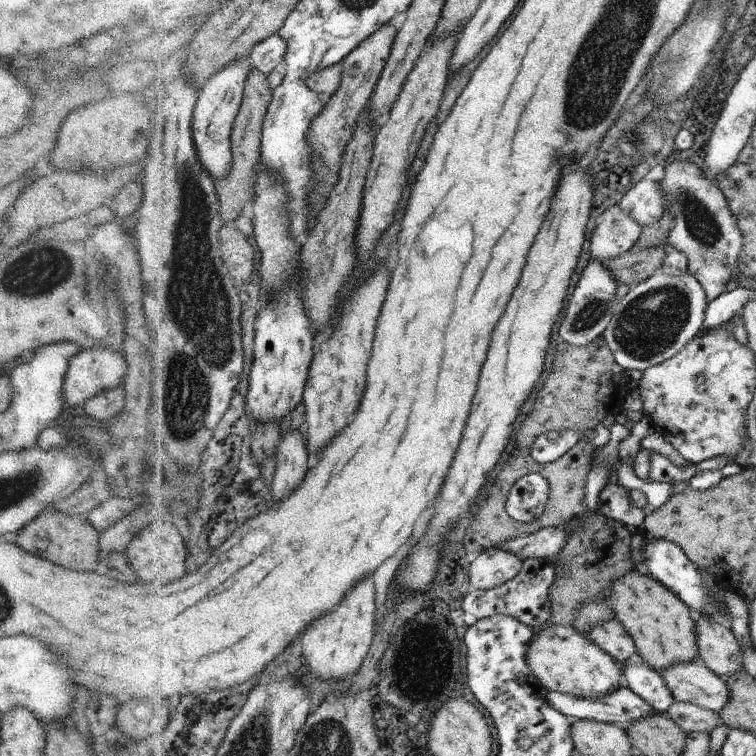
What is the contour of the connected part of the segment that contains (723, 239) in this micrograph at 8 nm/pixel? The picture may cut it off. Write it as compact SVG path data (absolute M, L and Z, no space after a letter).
M668 160L664 169L666 175L660 182L665 192L665 208L675 215L666 242L686 254L688 271L704 286L705 296L712 303L726 293L726 285L733 280L739 264L744 236L738 218L733 216L725 194L689 160Z

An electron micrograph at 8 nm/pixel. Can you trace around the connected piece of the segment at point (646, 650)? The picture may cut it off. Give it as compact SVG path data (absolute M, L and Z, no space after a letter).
M636 570L616 578L607 592L607 603L615 618L630 631L638 647L636 655L655 670L672 664L692 663L699 658L695 616L676 594L649 574Z

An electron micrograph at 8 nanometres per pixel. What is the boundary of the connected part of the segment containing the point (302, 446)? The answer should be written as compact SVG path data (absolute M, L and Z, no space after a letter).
M305 428L290 429L282 438L277 449L276 474L274 477L274 500L282 500L290 496L294 488L306 478L310 464L308 464L309 444Z

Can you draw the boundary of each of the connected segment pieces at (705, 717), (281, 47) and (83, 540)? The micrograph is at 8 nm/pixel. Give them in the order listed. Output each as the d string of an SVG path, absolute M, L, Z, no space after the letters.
M675 700L665 713L687 734L712 733L712 730L718 726L713 710L691 703Z
M277 33L255 47L250 56L252 66L267 75L276 70L284 70L288 50L289 43Z
M46 508L21 530L13 542L30 555L34 554L70 571L86 573L97 571L101 564L99 534L87 522L86 516L69 516L52 508Z

